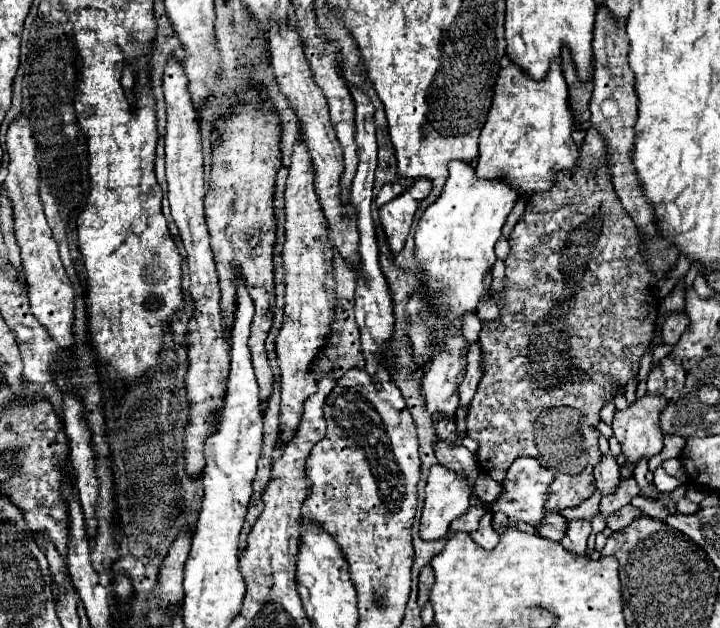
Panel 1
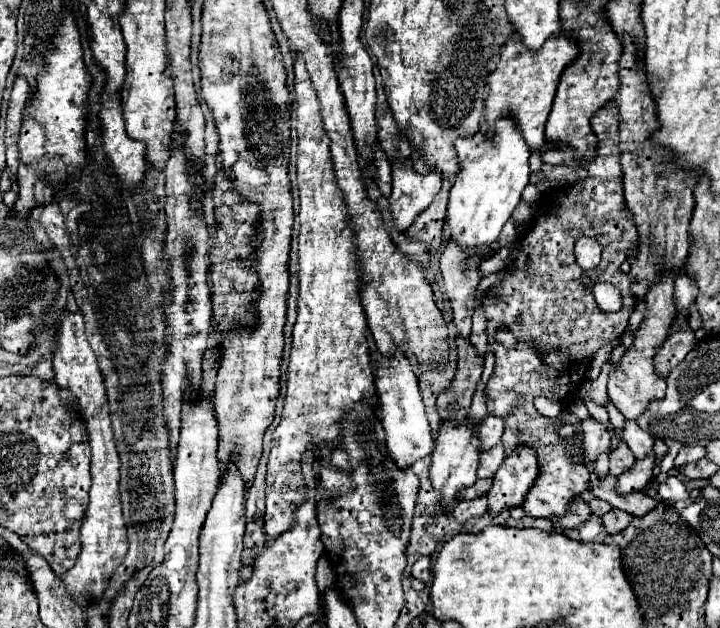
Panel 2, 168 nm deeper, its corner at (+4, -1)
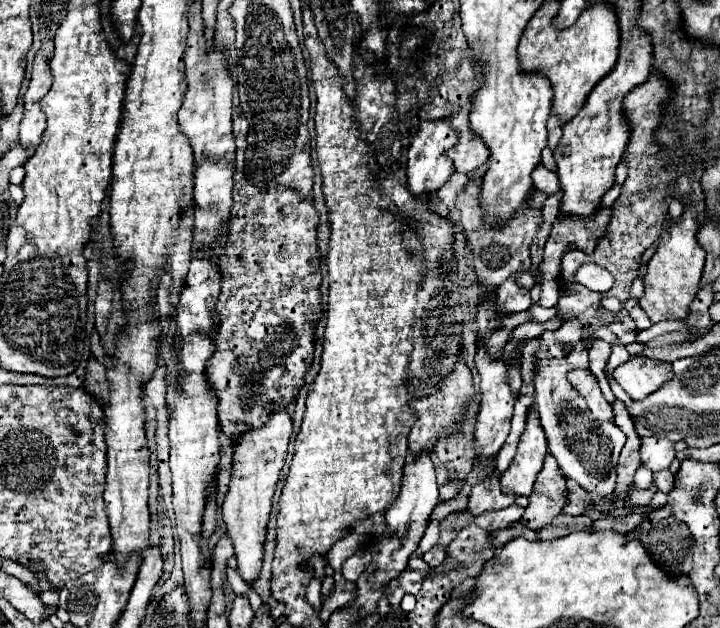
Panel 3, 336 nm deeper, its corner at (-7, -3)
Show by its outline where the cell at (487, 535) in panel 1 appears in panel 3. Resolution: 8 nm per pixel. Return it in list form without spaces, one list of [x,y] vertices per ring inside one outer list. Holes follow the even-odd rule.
[[[511,504],[507,508],[495,512],[486,512],[483,516],[475,518],[475,524],[487,532],[492,532],[501,528],[507,528],[510,524],[521,520],[525,509],[519,508],[517,504]]]

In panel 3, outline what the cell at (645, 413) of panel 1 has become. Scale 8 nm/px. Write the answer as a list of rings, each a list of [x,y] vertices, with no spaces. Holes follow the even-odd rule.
[[[637,356],[617,366],[613,378],[633,400],[643,400],[673,378],[673,364]]]

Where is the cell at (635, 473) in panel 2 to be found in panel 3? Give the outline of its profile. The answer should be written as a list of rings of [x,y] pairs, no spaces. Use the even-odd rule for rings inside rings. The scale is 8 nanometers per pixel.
[[[643,438],[641,440],[641,462],[645,468],[649,468],[651,472],[661,472],[665,468],[669,468],[669,464],[675,458],[675,448],[673,442],[663,438]]]

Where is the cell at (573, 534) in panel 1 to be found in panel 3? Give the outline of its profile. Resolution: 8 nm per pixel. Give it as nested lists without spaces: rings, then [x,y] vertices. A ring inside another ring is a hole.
[[[567,480],[567,484],[569,484],[569,504],[565,508],[567,514],[579,516],[579,514],[585,514],[595,508],[595,506],[591,506],[593,502],[589,502],[589,494],[581,486],[577,486],[573,480]]]

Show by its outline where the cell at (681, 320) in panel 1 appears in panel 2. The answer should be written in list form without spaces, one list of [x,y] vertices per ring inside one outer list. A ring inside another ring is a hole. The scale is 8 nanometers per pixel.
[[[680,274],[676,276],[674,282],[674,304],[680,310],[690,310],[692,304],[696,300],[696,282],[692,282],[692,278],[688,278],[688,274]]]

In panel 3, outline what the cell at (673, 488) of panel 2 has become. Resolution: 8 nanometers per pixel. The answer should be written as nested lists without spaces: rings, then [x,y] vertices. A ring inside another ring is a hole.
[[[669,470],[657,472],[657,474],[653,476],[653,482],[655,482],[655,486],[657,486],[661,492],[665,492],[665,494],[669,494],[669,492],[675,488],[675,476],[673,476]]]

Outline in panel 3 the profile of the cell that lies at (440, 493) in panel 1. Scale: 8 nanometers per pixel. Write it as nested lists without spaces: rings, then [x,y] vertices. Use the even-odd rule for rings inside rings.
[[[481,346],[481,350],[475,356],[475,368],[481,378],[481,402],[477,410],[477,422],[475,422],[475,438],[473,438],[473,450],[477,450],[479,458],[491,458],[495,456],[501,446],[505,444],[505,438],[511,428],[511,416],[513,416],[513,404],[515,396],[507,384],[507,370],[509,364],[503,362],[503,358],[489,358]]]

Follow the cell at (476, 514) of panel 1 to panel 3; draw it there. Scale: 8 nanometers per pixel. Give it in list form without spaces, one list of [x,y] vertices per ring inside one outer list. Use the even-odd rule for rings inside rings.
[[[491,472],[485,480],[477,482],[471,488],[471,496],[469,496],[469,504],[467,510],[473,516],[481,516],[485,512],[495,512],[501,508],[507,508],[515,502],[513,496],[503,496],[499,492],[499,478],[495,472]]]

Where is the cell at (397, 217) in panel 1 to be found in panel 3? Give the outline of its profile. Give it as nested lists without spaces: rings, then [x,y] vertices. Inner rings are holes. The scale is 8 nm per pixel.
[[[435,120],[435,122],[423,122],[417,130],[417,134],[413,136],[411,148],[409,148],[409,162],[407,162],[407,188],[411,190],[411,194],[415,192],[415,196],[421,196],[425,192],[437,192],[451,176],[453,172],[453,164],[447,156],[443,156],[443,152],[447,148],[451,148],[457,140],[457,132],[449,126],[449,122],[443,120]]]

